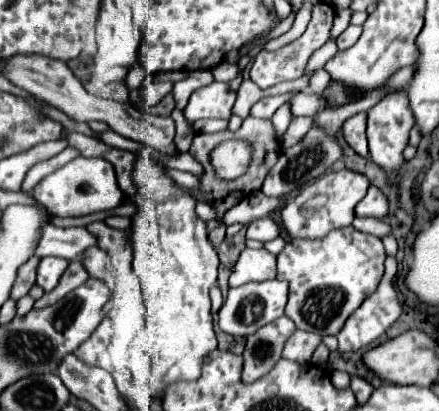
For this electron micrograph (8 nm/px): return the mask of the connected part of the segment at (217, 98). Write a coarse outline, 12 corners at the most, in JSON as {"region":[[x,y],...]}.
{"region":[[242,76],[196,90],[182,112],[186,122],[230,118]]}

